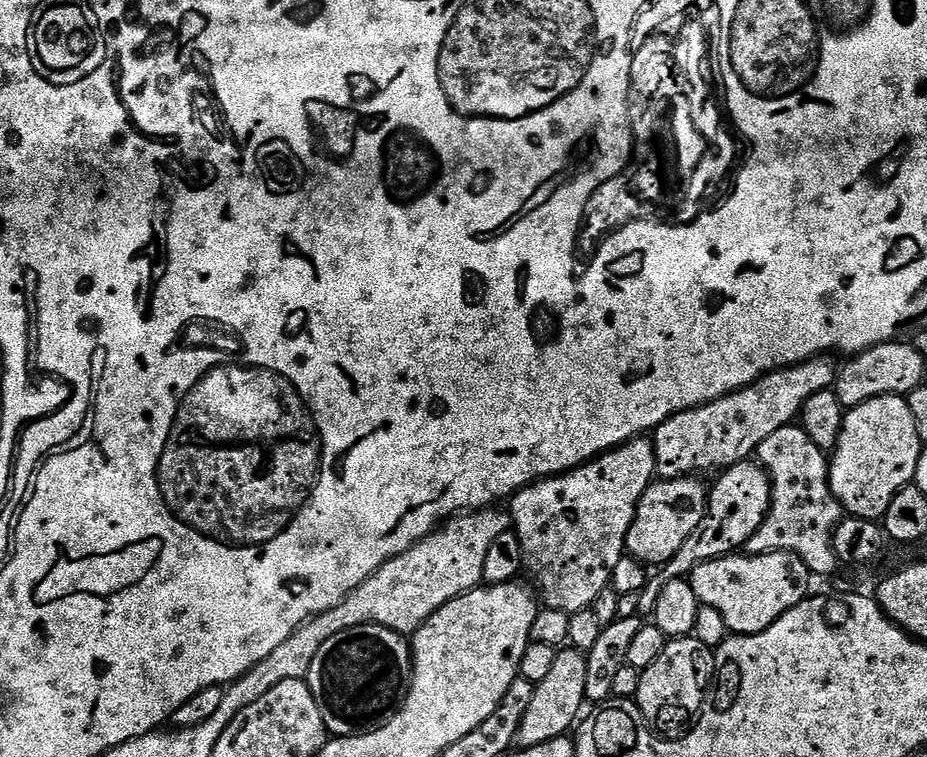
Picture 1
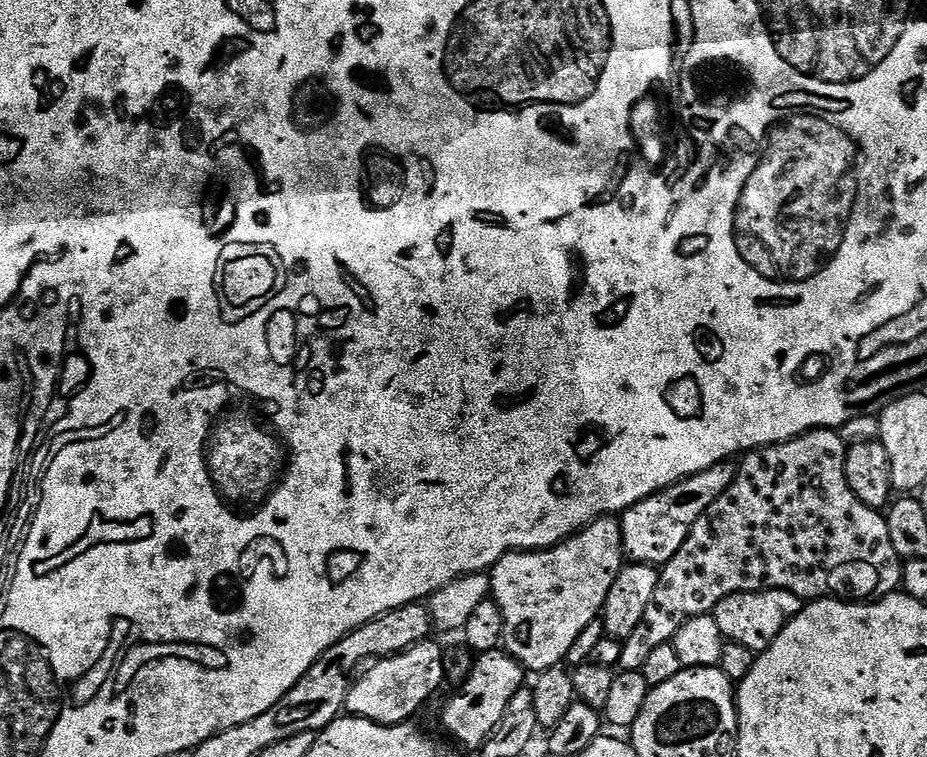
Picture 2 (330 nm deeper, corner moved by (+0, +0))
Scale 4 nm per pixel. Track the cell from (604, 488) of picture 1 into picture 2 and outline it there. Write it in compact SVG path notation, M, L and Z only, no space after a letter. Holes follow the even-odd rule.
M603 516L589 528L584 528L575 536L562 541L561 544L555 544L552 548L507 552L490 569L492 581L490 596L502 610L504 619L503 651L532 674L563 665L578 634L582 634L582 630L586 630L586 626L590 626L590 622L594 622L603 613L606 594L610 594L610 586L614 586L614 578L618 578L625 564L620 522L612 516Z

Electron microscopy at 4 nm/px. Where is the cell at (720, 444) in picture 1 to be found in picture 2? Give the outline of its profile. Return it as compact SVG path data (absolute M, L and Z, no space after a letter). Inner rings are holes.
M731 463L717 464L701 476L692 476L689 480L681 480L667 492L659 493L643 504L635 504L619 517L620 533L624 543L625 557L634 564L651 564L663 566L682 550L682 542L690 534L690 530L726 494L728 487L734 482L737 469Z

